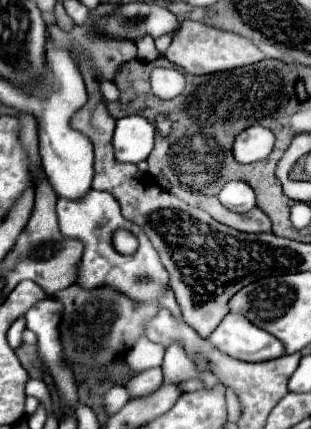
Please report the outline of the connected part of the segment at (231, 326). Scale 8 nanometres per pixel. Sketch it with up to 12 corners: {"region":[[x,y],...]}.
{"region":[[229,313],[209,341],[253,363],[285,353],[277,337]]}

